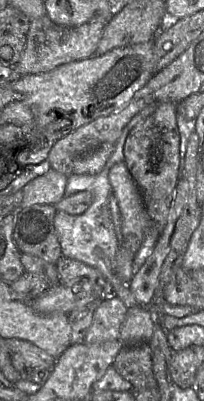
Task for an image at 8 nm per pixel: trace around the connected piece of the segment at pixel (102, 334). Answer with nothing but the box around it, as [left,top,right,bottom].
[84,296,128,345]

